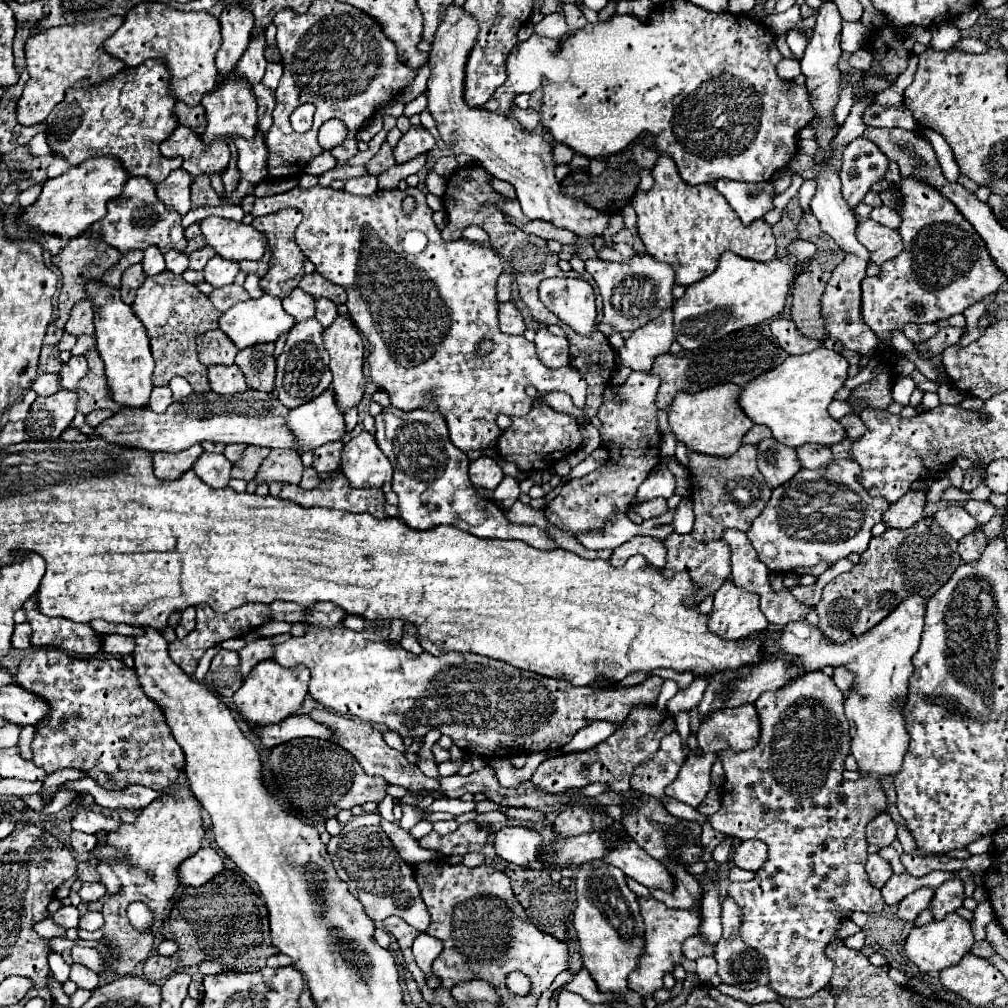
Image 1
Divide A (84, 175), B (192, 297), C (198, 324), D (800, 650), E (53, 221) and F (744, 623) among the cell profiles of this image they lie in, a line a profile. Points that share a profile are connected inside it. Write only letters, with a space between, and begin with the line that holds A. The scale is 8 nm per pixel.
A E
B C
D
F

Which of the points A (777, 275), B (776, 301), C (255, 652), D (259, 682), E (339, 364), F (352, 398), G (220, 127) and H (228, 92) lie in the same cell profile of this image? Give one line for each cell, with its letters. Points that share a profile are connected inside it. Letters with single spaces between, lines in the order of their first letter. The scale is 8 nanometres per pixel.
A B
C
D
E F
G H

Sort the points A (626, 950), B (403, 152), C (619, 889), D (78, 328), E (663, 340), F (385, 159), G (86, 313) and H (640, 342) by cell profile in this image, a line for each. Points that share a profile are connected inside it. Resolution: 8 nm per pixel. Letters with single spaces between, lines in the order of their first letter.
A C
B
D G
E H
F

